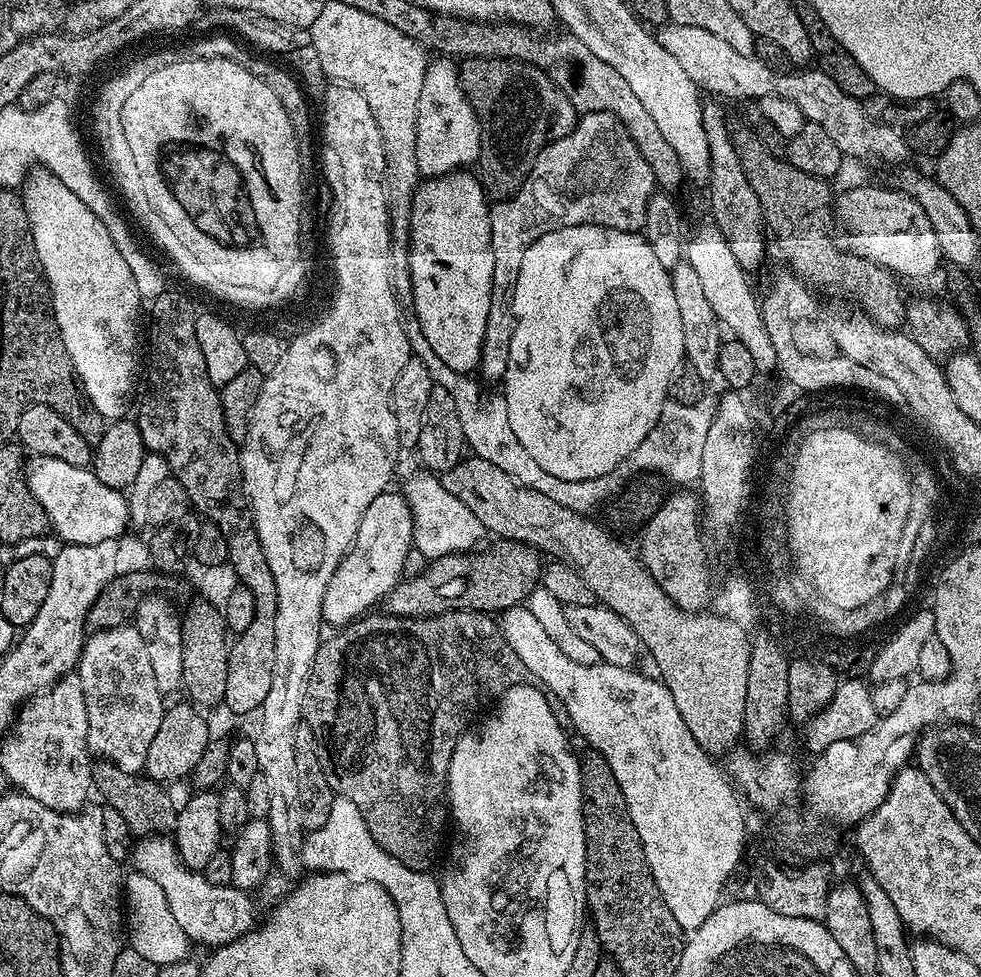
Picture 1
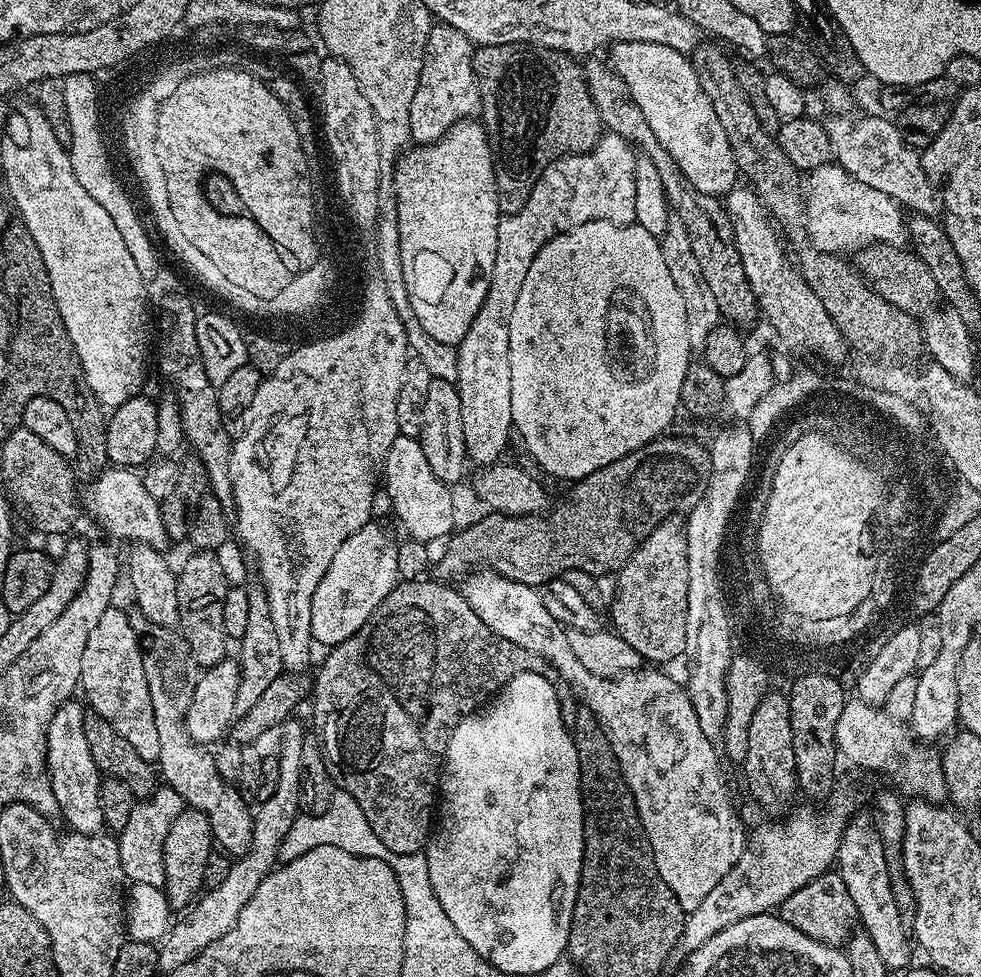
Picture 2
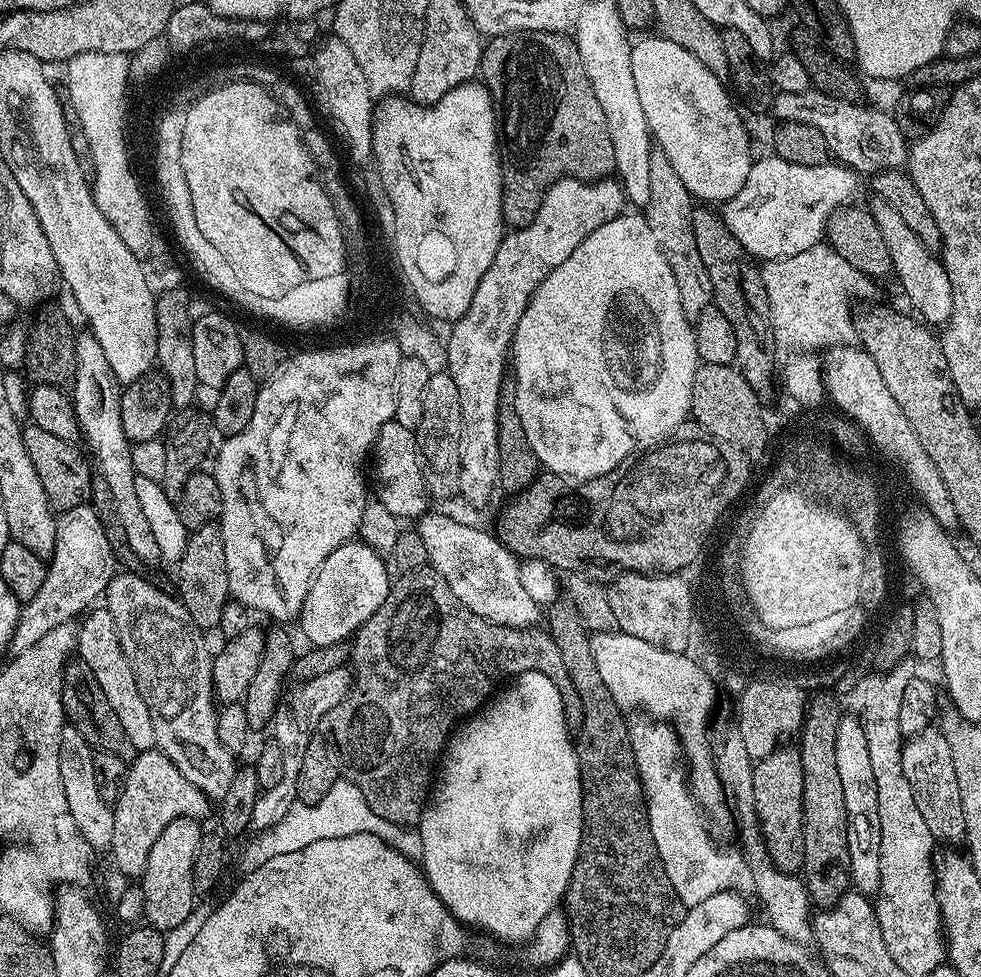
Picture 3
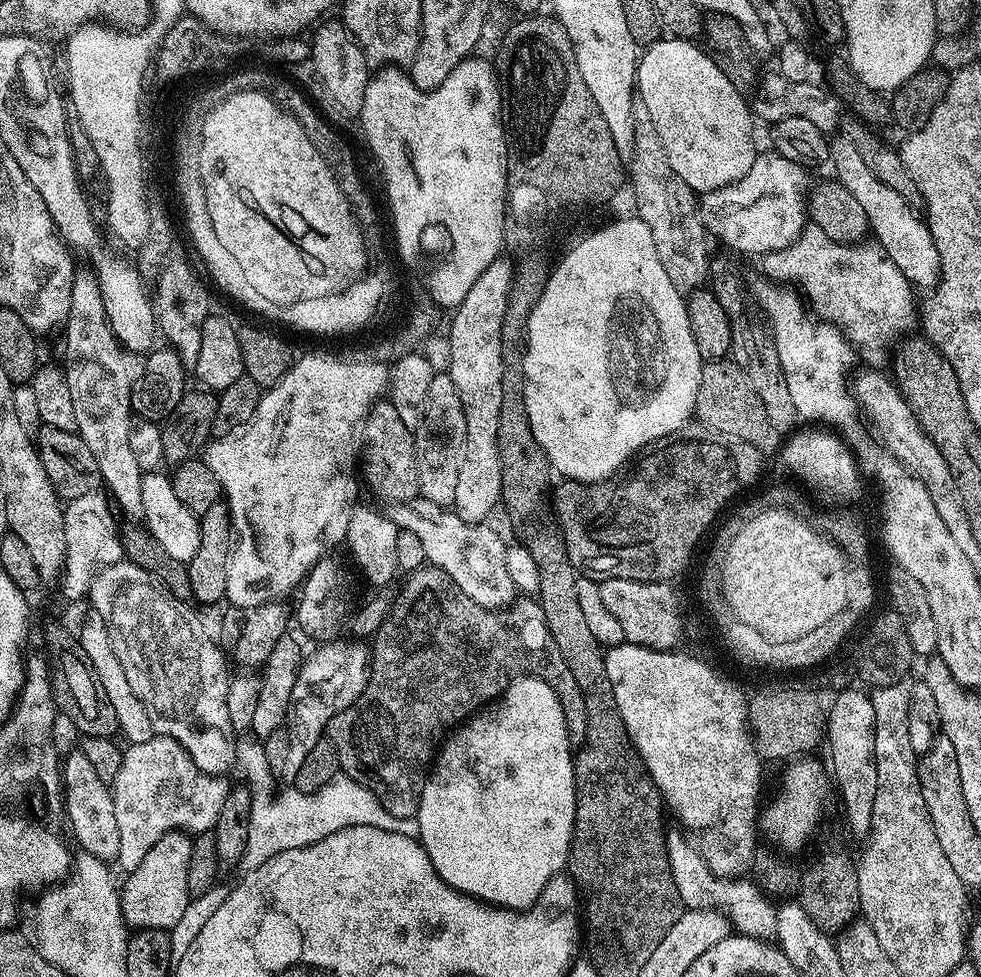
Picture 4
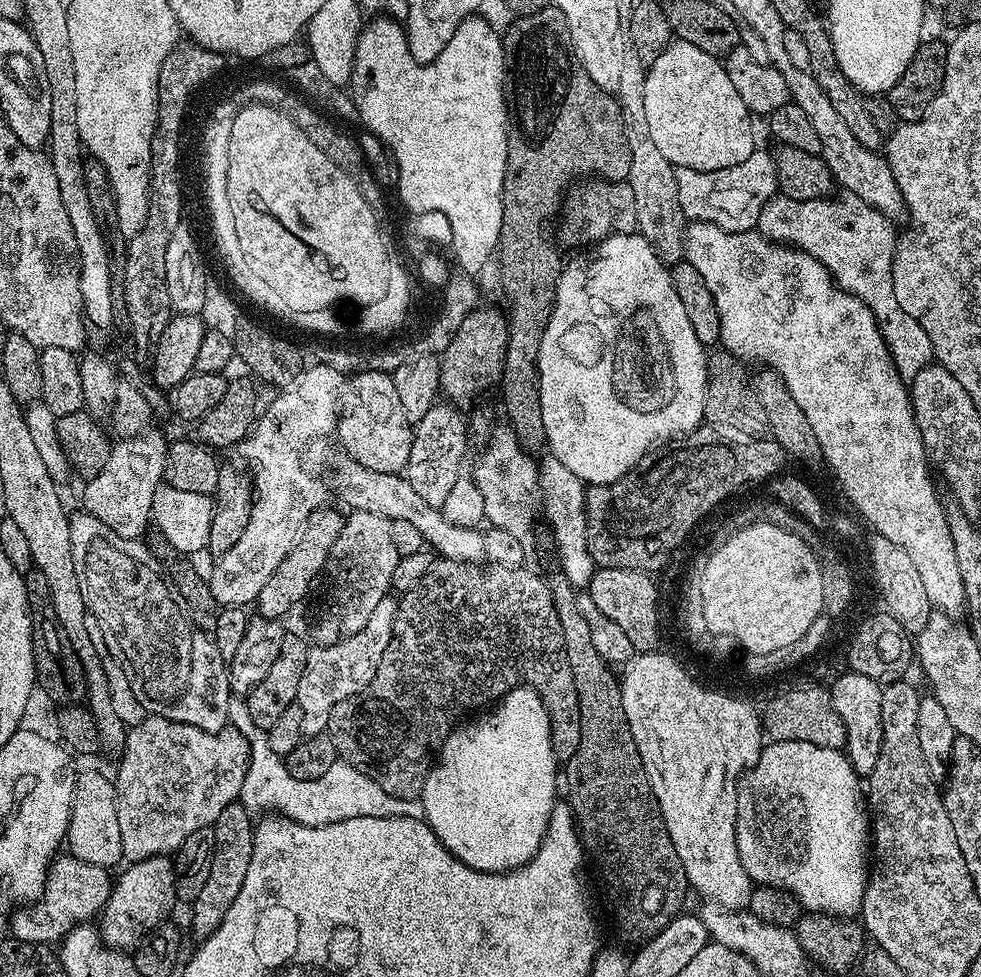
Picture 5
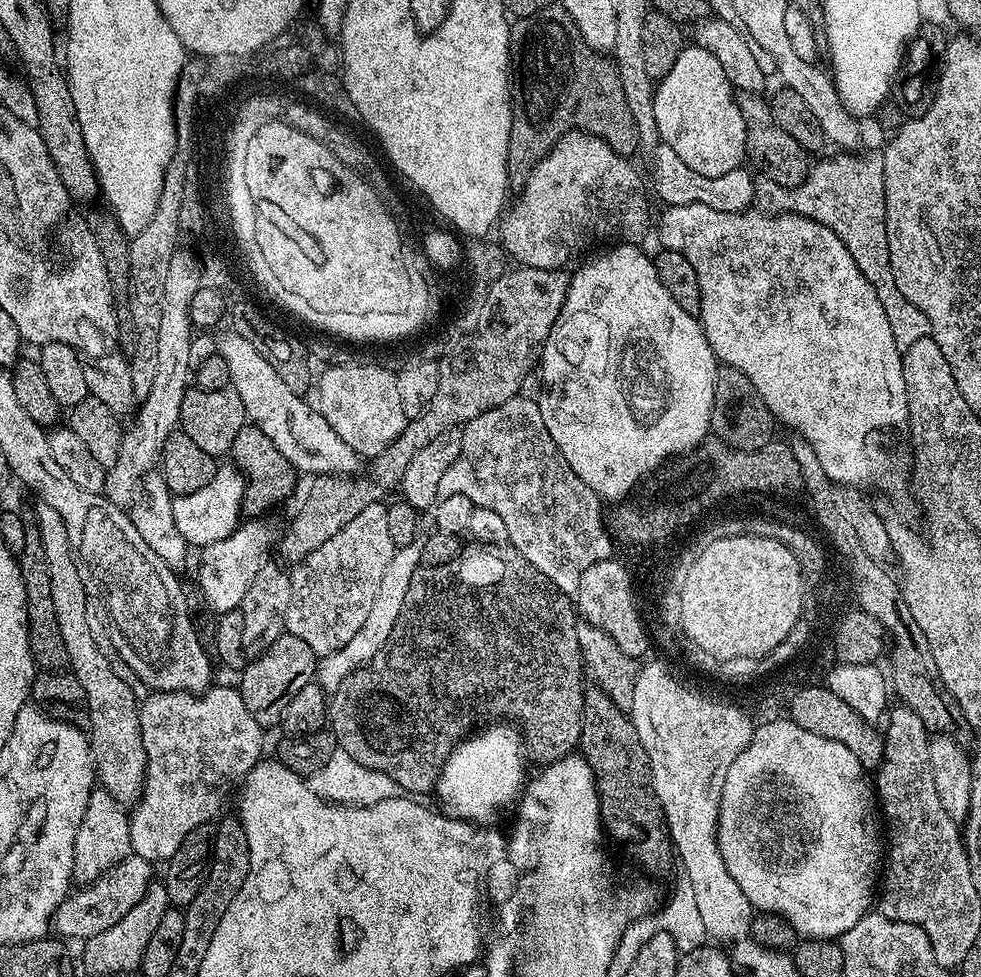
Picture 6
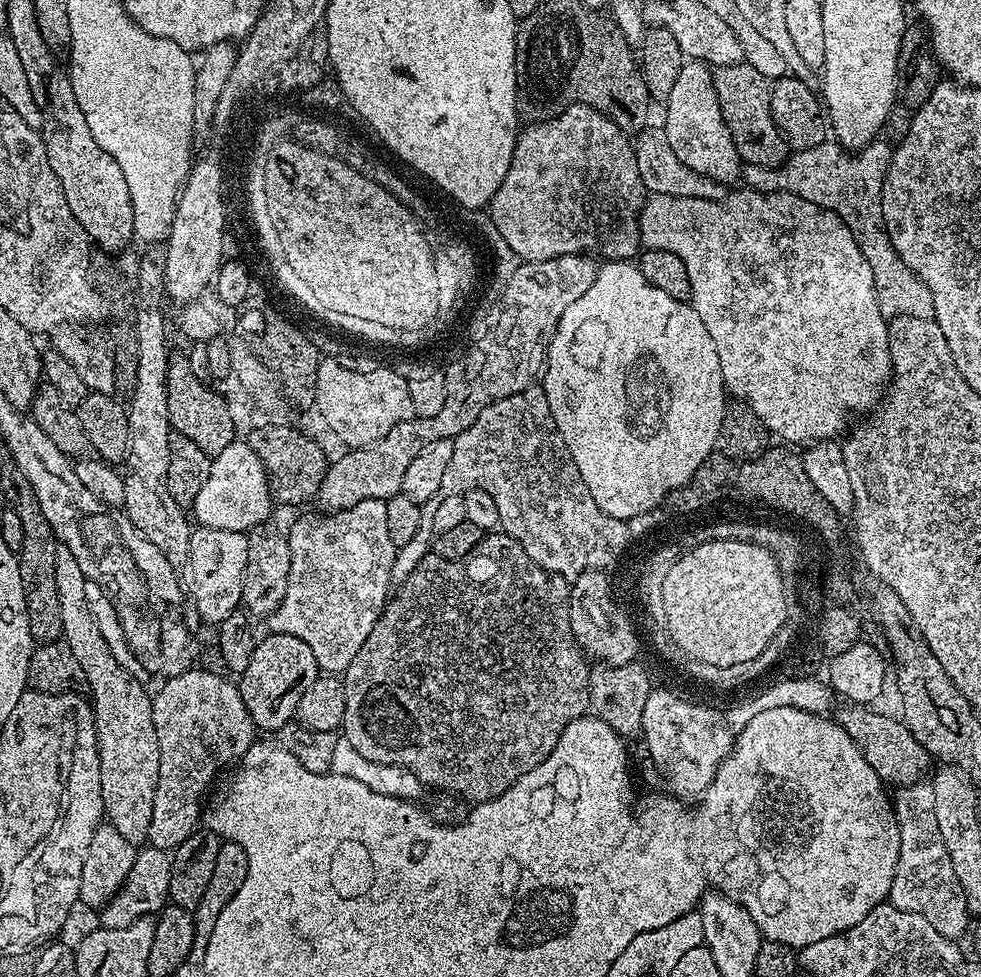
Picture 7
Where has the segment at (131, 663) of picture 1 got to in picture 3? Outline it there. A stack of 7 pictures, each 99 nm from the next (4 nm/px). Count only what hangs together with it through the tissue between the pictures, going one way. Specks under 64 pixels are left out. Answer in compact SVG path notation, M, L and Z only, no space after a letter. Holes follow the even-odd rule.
M93 607L79 621L76 652L79 663L83 664L92 675L98 690L106 694L106 702L110 702L110 710L118 714L118 722L122 722L122 730L126 730L126 738L130 738L137 753L155 749L154 721L150 718L150 710L138 690L134 670L130 670L130 662L126 662L126 654L122 654L122 642L118 642L118 630L114 626L114 618L110 618L107 607Z

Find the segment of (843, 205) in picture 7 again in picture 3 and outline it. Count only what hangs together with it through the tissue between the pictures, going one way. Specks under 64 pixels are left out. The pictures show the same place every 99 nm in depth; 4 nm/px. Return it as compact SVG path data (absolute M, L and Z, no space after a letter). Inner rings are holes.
M821 242L814 245L810 250L802 250L802 254L797 256L790 256L783 260L769 260L767 263L760 268L760 277L762 282L766 286L766 294L768 295L769 310L771 312L771 323L774 325L774 335L775 335L775 351L782 354L782 352L791 353L793 350L791 348L796 348L801 344L801 349L804 350L816 350L812 348L820 348L819 350L824 350L829 347L830 342L840 342L848 335L853 335L854 332L854 311L852 312L852 299L855 296L868 296L872 292L873 281L867 276L863 276L857 268L850 266L850 262L846 262L846 258L842 258L838 253L832 249L827 243Z

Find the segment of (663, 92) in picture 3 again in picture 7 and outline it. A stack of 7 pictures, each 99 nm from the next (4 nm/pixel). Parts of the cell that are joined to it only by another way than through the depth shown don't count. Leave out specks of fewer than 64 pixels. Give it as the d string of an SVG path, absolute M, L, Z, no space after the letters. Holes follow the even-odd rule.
M700 60L685 62L678 74L678 82L674 82L674 90L670 90L670 98L663 105L662 127L670 142L670 150L678 154L678 162L690 166L690 170L699 176L728 186L731 180L741 179L742 161L734 138L722 118L712 73L713 69Z

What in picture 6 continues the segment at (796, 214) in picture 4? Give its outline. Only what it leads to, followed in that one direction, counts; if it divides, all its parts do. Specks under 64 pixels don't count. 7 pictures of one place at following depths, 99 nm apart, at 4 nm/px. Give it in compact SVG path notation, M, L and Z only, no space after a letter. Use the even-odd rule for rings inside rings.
M663 142L655 145L656 151L656 192L668 206L690 206L701 204L710 206L710 210L719 212L747 212L753 207L756 198L756 180L747 172L747 167L741 166L730 170L730 174L707 176L698 174L698 170L690 170L670 146Z

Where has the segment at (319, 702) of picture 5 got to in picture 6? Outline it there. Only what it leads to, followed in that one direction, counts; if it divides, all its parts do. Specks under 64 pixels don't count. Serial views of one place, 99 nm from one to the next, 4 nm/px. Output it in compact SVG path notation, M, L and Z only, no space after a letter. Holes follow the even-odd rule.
M417 538L410 542L410 546L402 546L396 550L394 558L390 558L390 563L386 565L382 582L378 585L378 594L374 598L374 606L370 609L366 622L362 622L362 630L358 630L358 634L354 634L354 638L350 638L346 646L334 650L328 656L319 657L314 680L321 688L336 689L351 672L369 664L384 649L398 622L398 614L402 614L402 602L406 598L406 590L410 590L410 578L414 578L416 569L421 567L423 544L423 539Z

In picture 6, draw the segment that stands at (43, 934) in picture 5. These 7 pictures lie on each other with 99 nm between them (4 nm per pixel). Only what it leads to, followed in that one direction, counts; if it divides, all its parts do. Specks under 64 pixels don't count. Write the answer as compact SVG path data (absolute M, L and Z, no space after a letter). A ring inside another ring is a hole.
M131 855L103 872L91 884L69 891L66 899L58 906L54 917L55 935L60 938L69 936L72 940L83 942L94 934L102 934L102 930L110 930L114 922L120 922L129 910L134 910L134 906L138 906L138 902L142 902L142 898L148 895L148 888L154 882L152 870L154 870L152 862Z

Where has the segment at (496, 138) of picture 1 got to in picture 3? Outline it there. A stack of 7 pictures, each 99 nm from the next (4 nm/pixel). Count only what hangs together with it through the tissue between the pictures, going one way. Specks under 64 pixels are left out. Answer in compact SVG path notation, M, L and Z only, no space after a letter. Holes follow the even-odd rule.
M511 32L491 37L483 45L478 76L492 93L492 108L496 112L500 173L504 179L500 209L504 211L505 225L517 229L530 223L540 209L544 191L564 176L595 182L613 175L616 166L614 142L610 142L606 114L598 104L590 78L586 78L582 58L571 35L563 32Z

